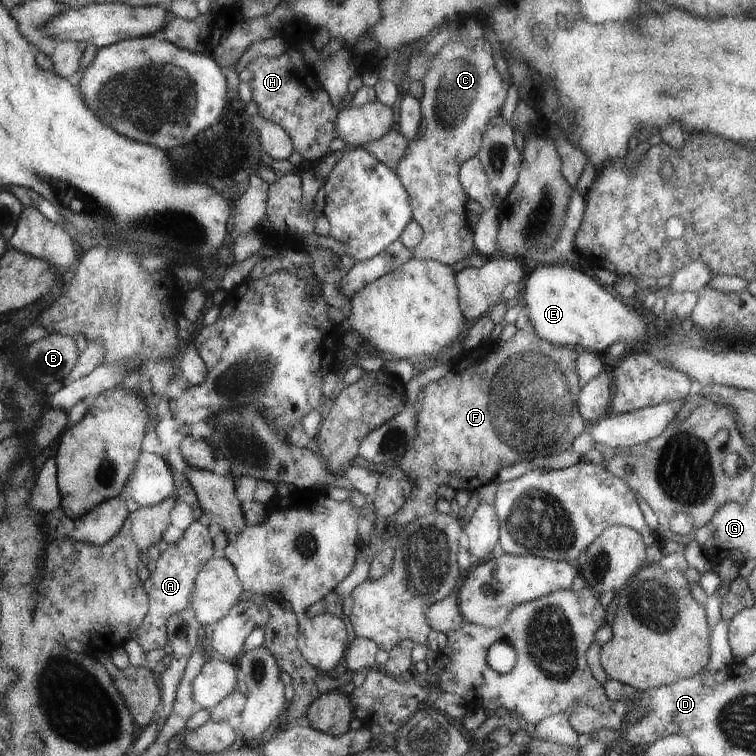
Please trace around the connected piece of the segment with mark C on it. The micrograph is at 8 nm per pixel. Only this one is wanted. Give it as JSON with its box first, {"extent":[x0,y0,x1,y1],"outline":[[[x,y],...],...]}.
{"extent":[393,38,507,266],"outline":[[[477,38],[471,48],[455,42],[443,44],[427,60],[427,70],[419,81],[423,86],[423,96],[419,102],[421,121],[415,137],[408,141],[403,158],[395,164],[393,174],[410,199],[411,219],[421,228],[423,234],[419,244],[412,250],[412,257],[432,259],[451,266],[467,258],[469,254],[475,253],[471,234],[467,232],[468,224],[465,217],[467,196],[459,186],[457,172],[465,160],[476,157],[481,144],[481,132],[487,120],[500,113],[499,104],[505,98],[507,84],[501,84],[501,76],[497,74],[491,60],[491,48],[483,38]]]}

